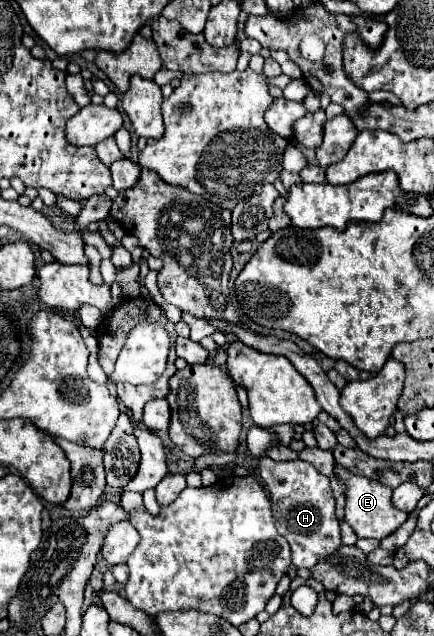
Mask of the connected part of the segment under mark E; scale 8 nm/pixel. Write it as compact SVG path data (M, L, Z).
M338 462L334 464L334 476L344 484L344 498L346 498L344 520L352 526L352 530L358 534L358 538L378 538L378 540L382 540L384 536L392 534L406 520L406 514L398 512L398 508L392 506L392 500L390 500L392 488L386 488L378 480L368 480L366 476L354 474Z

